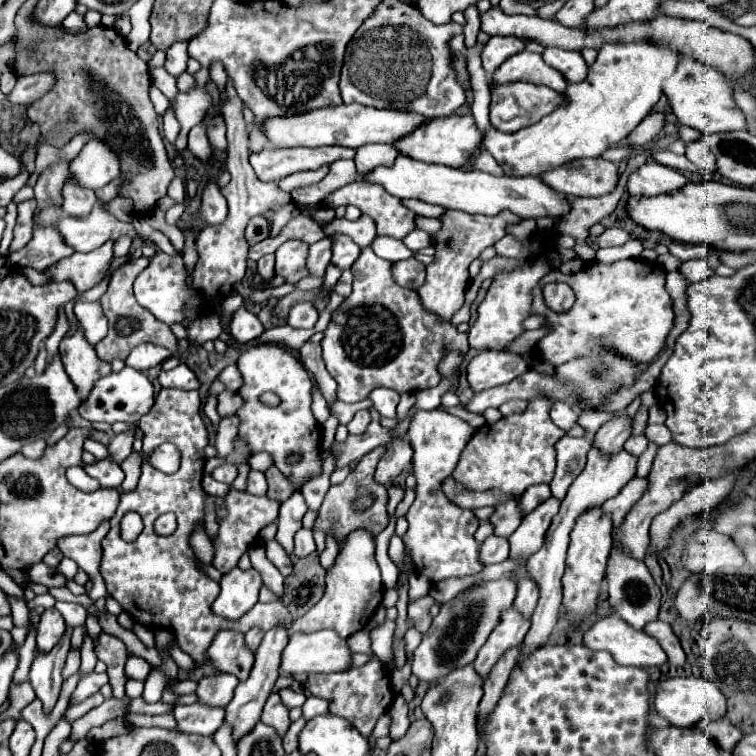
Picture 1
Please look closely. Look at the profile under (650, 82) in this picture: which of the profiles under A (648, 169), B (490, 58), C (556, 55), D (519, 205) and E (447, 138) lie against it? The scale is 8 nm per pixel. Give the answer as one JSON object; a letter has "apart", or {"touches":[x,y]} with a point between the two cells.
{"A":"apart","B":{"touches":[481,63]},"C":{"touches":[581,80]},"D":{"touches":[520,176]},"E":{"touches":[479,129]}}

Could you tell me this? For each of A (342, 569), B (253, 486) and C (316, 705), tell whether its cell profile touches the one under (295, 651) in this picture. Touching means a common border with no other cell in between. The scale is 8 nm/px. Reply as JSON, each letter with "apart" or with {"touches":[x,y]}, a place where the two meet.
{"A":{"touches":[321,630]},"B":"apart","C":"apart"}

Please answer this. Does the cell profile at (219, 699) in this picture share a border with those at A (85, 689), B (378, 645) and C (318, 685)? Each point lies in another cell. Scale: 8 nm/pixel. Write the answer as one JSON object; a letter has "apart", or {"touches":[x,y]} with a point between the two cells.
{"A":"apart","B":"apart","C":"apart"}

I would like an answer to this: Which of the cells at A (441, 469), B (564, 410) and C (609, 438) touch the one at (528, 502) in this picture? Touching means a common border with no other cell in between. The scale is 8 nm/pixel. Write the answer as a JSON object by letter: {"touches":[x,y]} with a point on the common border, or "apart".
{"A":"apart","B":"apart","C":"apart"}

